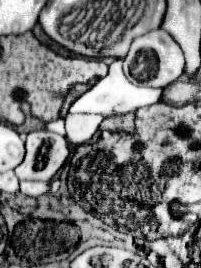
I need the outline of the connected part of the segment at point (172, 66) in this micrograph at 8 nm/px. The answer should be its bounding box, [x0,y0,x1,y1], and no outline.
[123,28,185,88]

